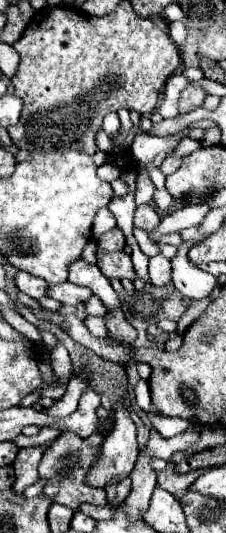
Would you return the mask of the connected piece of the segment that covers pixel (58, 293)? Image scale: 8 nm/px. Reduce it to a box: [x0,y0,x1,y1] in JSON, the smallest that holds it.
[48,281,92,305]

